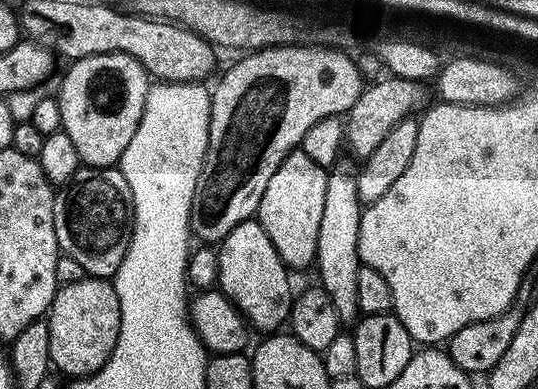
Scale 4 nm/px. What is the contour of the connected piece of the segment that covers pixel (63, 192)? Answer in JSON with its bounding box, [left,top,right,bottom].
[53,166,135,279]

